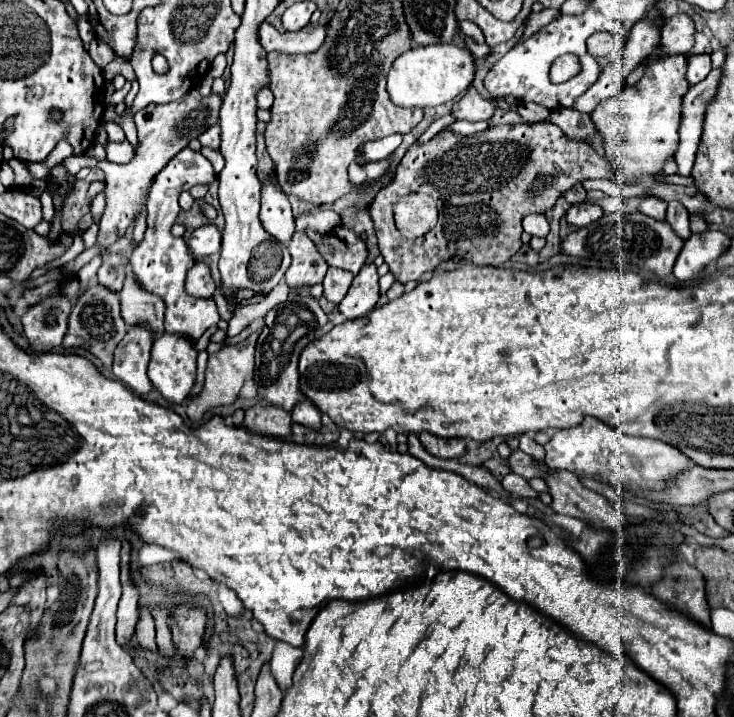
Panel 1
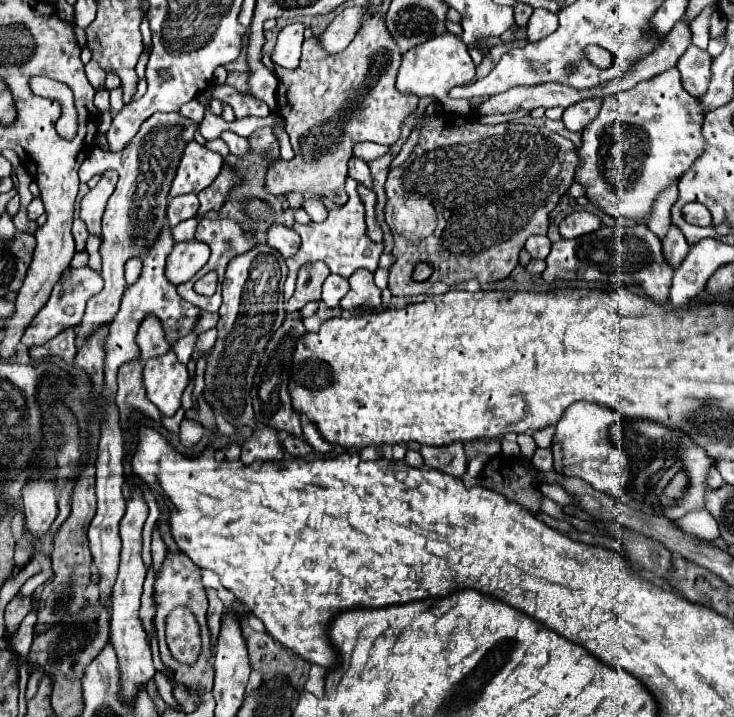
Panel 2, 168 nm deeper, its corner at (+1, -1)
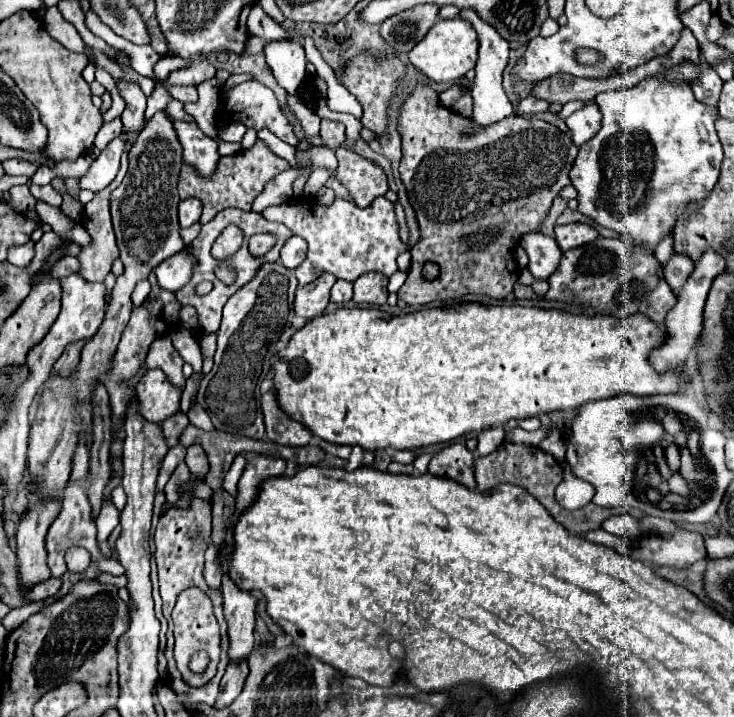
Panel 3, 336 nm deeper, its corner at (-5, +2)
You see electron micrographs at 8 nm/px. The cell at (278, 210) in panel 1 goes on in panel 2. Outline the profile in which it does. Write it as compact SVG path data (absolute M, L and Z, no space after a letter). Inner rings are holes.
M271 224L271 228L267 230L267 242L271 248L275 248L277 252L281 252L281 256L287 260L291 256L297 254L299 248L299 236L293 228L289 226L281 226L281 224Z

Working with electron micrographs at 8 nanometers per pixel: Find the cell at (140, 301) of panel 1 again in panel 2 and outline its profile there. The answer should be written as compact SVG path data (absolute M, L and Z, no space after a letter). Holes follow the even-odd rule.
M149 316L149 318L145 318L141 322L139 334L137 334L137 344L141 348L141 358L143 360L163 356L165 352L171 350L171 346L167 344L167 340L163 336L161 322L157 318L153 318L153 316Z

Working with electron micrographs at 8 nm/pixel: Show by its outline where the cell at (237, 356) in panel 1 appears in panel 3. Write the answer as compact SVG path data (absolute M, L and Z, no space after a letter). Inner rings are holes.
M193 443L193 445L189 445L185 463L187 463L187 467L191 469L191 473L195 473L195 475L199 475L199 477L203 477L203 475L209 471L207 453L205 453L205 449L201 447L201 443Z

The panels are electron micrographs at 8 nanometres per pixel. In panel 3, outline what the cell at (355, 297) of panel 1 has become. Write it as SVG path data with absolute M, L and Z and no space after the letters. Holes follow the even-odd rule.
M363 273L357 281L355 281L355 295L353 301L357 305L361 303L369 303L369 305L385 305L387 303L387 277L383 273Z

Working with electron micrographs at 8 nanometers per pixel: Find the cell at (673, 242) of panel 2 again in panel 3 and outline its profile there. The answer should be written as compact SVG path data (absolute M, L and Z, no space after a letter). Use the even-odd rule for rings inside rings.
M673 253L671 259L665 263L665 279L671 285L673 293L679 295L679 289L683 287L683 281L687 281L687 277L691 275L693 269L693 261L685 255L685 253Z

